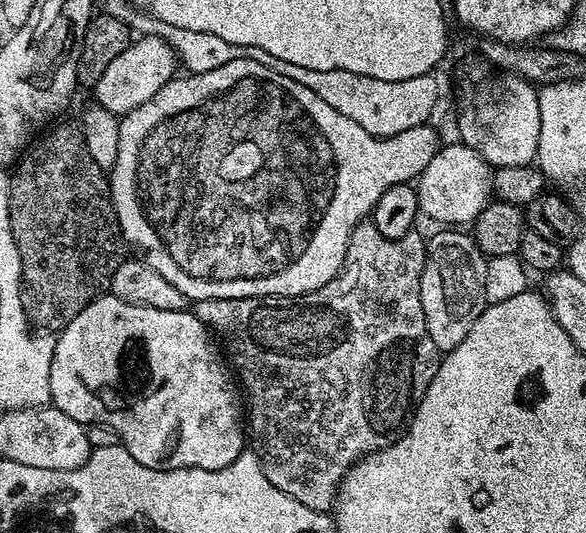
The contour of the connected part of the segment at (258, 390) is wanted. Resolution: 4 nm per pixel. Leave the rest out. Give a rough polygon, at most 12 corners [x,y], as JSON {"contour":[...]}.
{"contour":[[426,239],[298,298],[198,298],[267,480],[326,512],[441,366]]}

